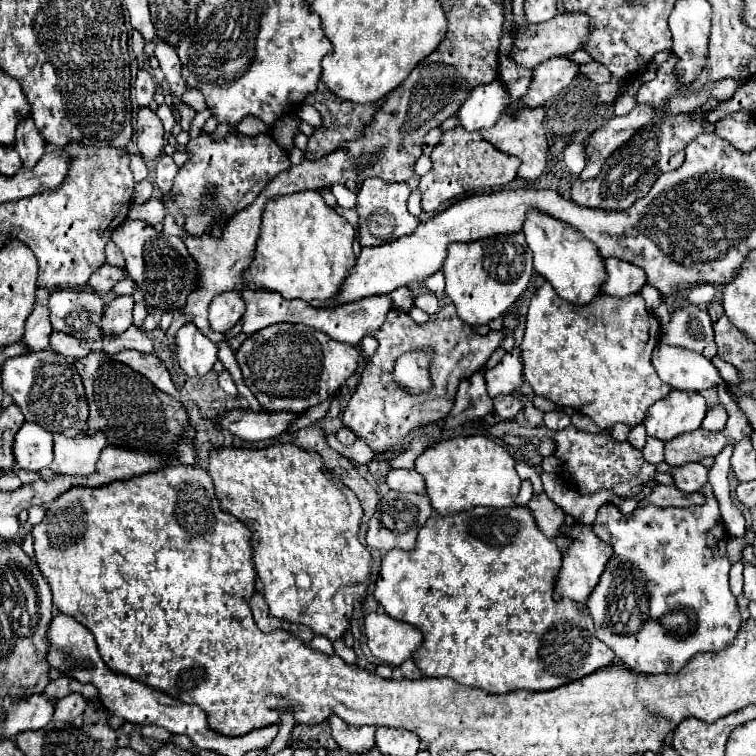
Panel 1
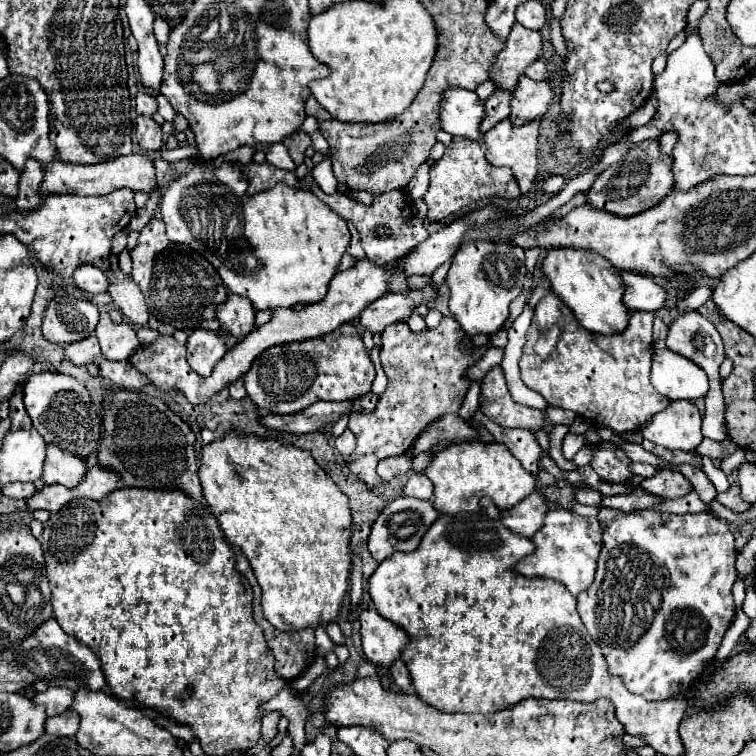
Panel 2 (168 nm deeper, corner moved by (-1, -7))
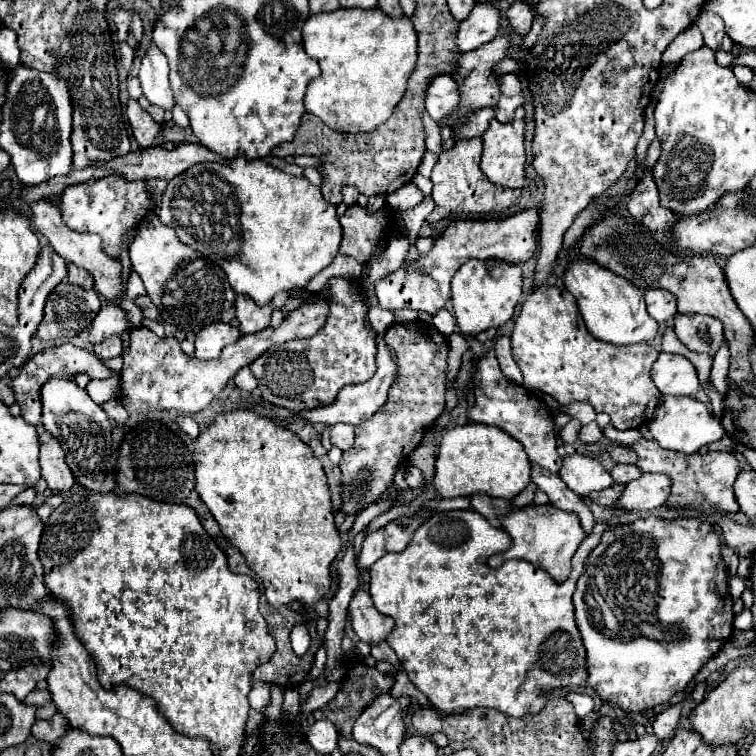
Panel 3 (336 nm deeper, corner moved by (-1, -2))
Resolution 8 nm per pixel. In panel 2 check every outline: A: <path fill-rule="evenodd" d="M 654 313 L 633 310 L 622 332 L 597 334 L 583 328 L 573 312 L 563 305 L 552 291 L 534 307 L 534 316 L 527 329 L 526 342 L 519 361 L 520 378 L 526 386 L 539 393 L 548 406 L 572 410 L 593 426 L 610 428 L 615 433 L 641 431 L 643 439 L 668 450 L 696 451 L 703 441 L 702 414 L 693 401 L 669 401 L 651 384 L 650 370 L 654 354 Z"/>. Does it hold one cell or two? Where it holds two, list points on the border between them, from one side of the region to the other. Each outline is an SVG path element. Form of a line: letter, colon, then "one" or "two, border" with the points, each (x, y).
A: two, border (670, 401), (664, 408), (652, 415), (640, 429)

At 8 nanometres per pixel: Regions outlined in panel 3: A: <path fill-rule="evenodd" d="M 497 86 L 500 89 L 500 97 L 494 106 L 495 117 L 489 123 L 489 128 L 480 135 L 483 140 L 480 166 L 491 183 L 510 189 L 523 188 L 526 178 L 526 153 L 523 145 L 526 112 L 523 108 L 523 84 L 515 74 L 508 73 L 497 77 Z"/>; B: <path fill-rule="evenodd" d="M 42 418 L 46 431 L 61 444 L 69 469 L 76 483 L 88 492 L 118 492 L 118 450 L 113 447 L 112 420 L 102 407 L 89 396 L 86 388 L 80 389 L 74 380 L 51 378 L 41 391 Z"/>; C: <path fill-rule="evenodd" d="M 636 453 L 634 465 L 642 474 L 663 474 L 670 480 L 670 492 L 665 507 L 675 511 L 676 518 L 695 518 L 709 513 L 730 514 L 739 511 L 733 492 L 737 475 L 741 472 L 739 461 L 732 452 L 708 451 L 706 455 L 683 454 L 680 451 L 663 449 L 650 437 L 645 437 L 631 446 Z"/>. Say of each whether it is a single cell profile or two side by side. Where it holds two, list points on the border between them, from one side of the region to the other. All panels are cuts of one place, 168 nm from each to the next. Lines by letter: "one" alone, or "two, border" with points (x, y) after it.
A: two, border (522, 106), (514, 112), (508, 122), (499, 122), (493, 118)
B: one
C: one

